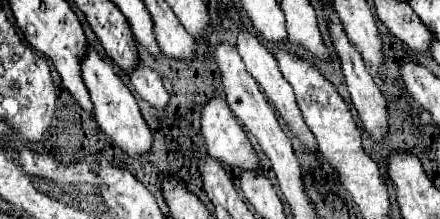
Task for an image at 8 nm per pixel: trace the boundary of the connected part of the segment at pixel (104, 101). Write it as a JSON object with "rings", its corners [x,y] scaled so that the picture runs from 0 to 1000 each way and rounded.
{"rings":[[[195,219],[195,247],[182,274],[182,338],[186,365],[205,420],[209,457],[209,521],[227,584],[295,712],[305,703],[332,703],[345,667],[345,612],[341,584],[332,575],[318,493],[309,475],[309,447],[300,438],[295,402],[277,374],[273,347],[259,338],[259,311],[245,274],[236,274],[214,219]]]}

